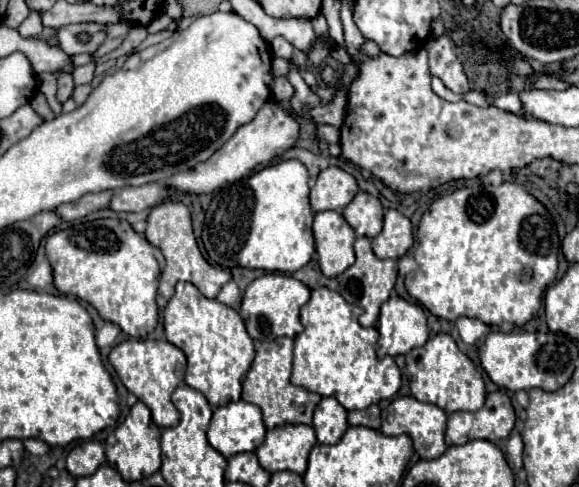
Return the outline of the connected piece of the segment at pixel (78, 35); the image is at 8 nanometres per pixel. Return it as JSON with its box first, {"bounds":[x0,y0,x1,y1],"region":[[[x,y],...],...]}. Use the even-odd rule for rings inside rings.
{"bounds":[56,23,104,55],"region":[[[78,23],[56,29],[56,45],[66,55],[94,53],[102,45],[104,37],[104,25],[100,23]]]}

